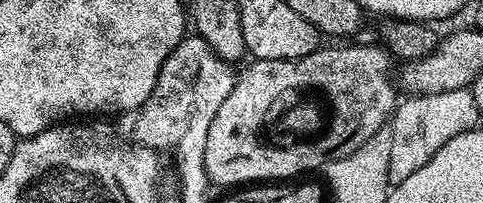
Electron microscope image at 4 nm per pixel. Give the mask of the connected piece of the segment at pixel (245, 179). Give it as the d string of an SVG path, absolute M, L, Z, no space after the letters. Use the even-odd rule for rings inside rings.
M346 42L343 48L326 48L326 46L319 46L312 54L304 54L304 58L292 58L291 60L255 60L249 61L250 65L246 69L237 73L232 90L218 110L216 110L216 116L212 118L212 124L208 130L208 140L204 146L204 170L206 176L210 179L211 185L218 186L218 184L230 184L226 186L249 186L255 182L286 182L289 176L298 176L301 172L310 172L313 168L321 169L323 165L327 163L331 158L337 156L347 156L352 154L352 150L360 150L360 146L364 146L364 142L368 142L368 138L372 138L372 134L376 134L376 130L387 127L388 121L394 114L396 107L396 99L394 100L394 84L390 81L390 62L392 63L392 56L390 52L386 50L381 43L375 42L375 44L350 44L354 42ZM304 82L310 82L310 84L316 84L316 86L326 86L330 96L332 96L332 106L336 108L336 116L334 116L334 126L330 130L330 136L326 136L324 140L320 142L314 142L310 146L298 146L298 148L292 148L292 150L270 150L270 148L262 148L258 142L256 142L256 124L260 120L260 116L264 114L264 108L280 94L284 92L286 88L290 86L298 86L298 84L304 84Z

